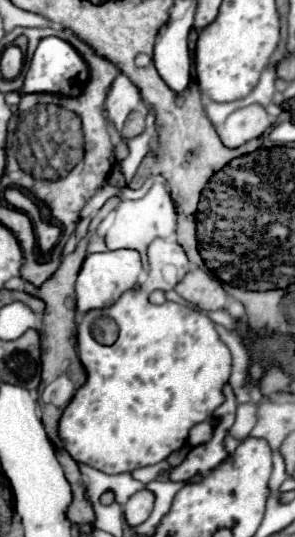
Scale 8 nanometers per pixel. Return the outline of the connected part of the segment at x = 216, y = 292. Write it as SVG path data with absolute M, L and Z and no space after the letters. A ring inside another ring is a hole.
M201 268L187 272L175 286L175 292L199 310L221 310L227 304L227 292L223 290L221 282Z

